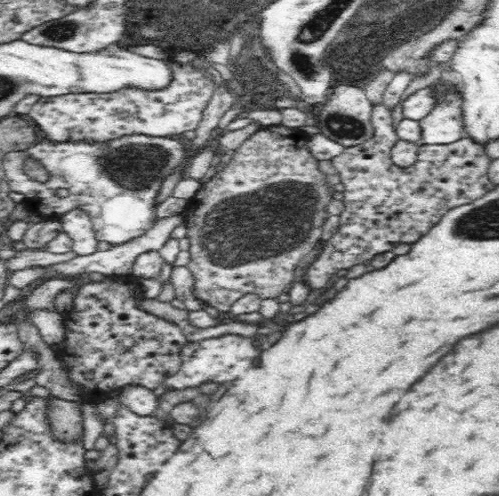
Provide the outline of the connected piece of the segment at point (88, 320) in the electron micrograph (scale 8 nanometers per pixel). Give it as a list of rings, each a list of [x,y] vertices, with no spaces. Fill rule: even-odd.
[[[132,274],[107,275],[101,281],[89,281],[75,289],[69,311],[62,314],[62,340],[54,353],[66,371],[70,385],[78,389],[79,399],[85,405],[97,405],[105,399],[117,398],[125,386],[137,385],[157,389],[173,378],[182,366],[181,351],[187,345],[181,328],[176,323],[159,318],[140,306],[144,299],[141,283]]]

